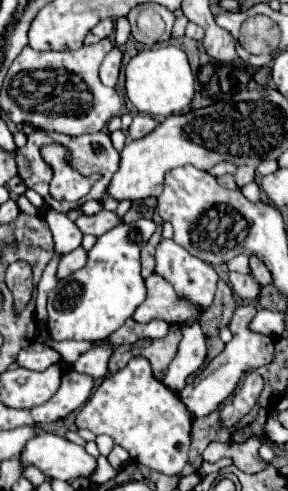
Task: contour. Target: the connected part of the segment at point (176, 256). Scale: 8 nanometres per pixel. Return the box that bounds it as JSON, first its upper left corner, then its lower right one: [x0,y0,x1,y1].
[156,240,218,310]

